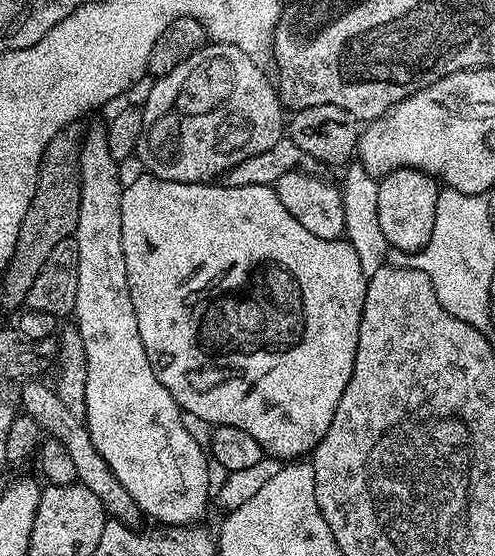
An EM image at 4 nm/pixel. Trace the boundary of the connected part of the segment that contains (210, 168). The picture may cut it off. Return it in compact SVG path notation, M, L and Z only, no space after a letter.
M206 43L187 62L175 66L166 76L154 79L153 89L140 109L141 139L135 149L145 163L144 171L171 182L203 184L224 177L225 173L239 166L263 150L271 150L275 142L283 139L287 116L281 113L283 100L278 89L265 77L258 61L253 60L242 48L230 44Z

